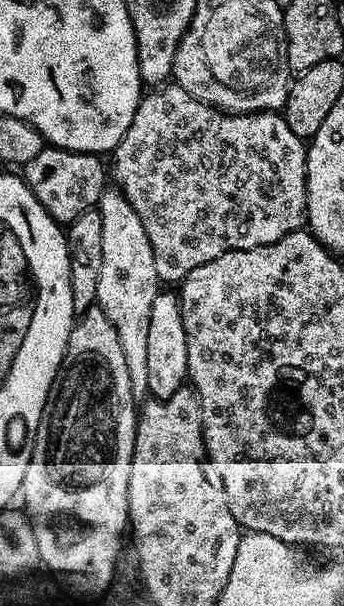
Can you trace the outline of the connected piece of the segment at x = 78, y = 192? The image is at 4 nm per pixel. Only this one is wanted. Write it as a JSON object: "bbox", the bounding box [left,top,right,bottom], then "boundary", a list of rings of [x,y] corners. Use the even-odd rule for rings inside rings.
{"bbox":[20,145,108,225],"boundary":[[[46,145],[21,168],[20,174],[50,216],[60,225],[68,225],[80,213],[95,210],[100,197],[108,190],[108,167],[102,162],[96,155]]]}

